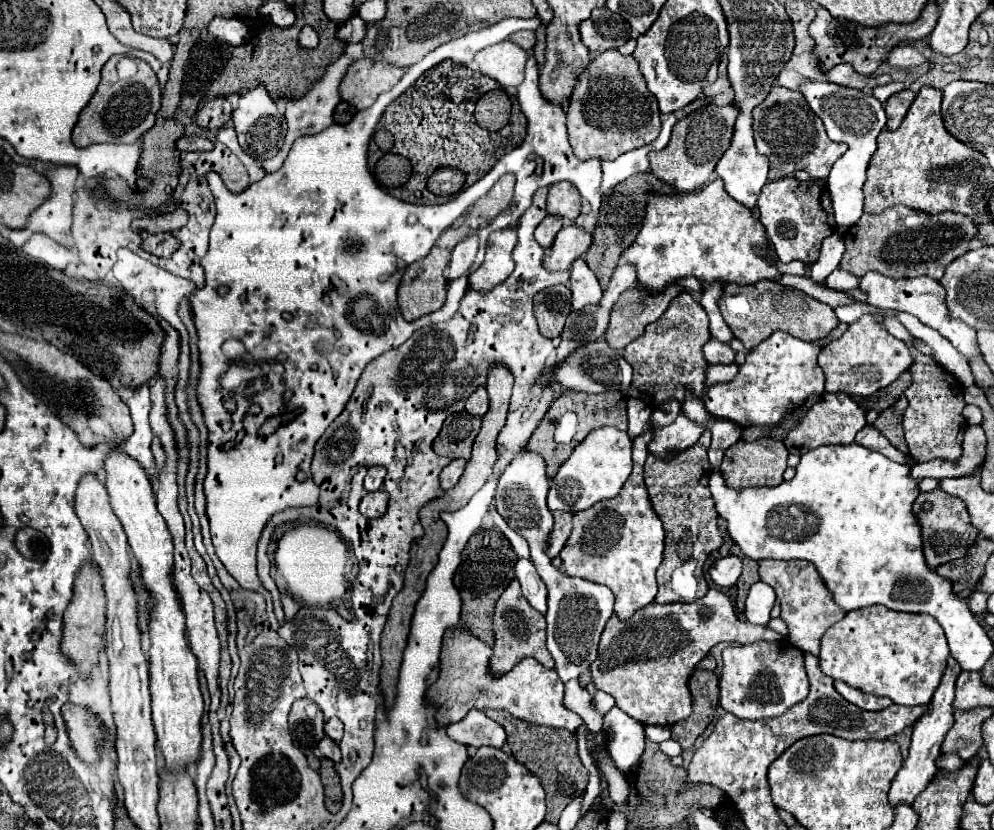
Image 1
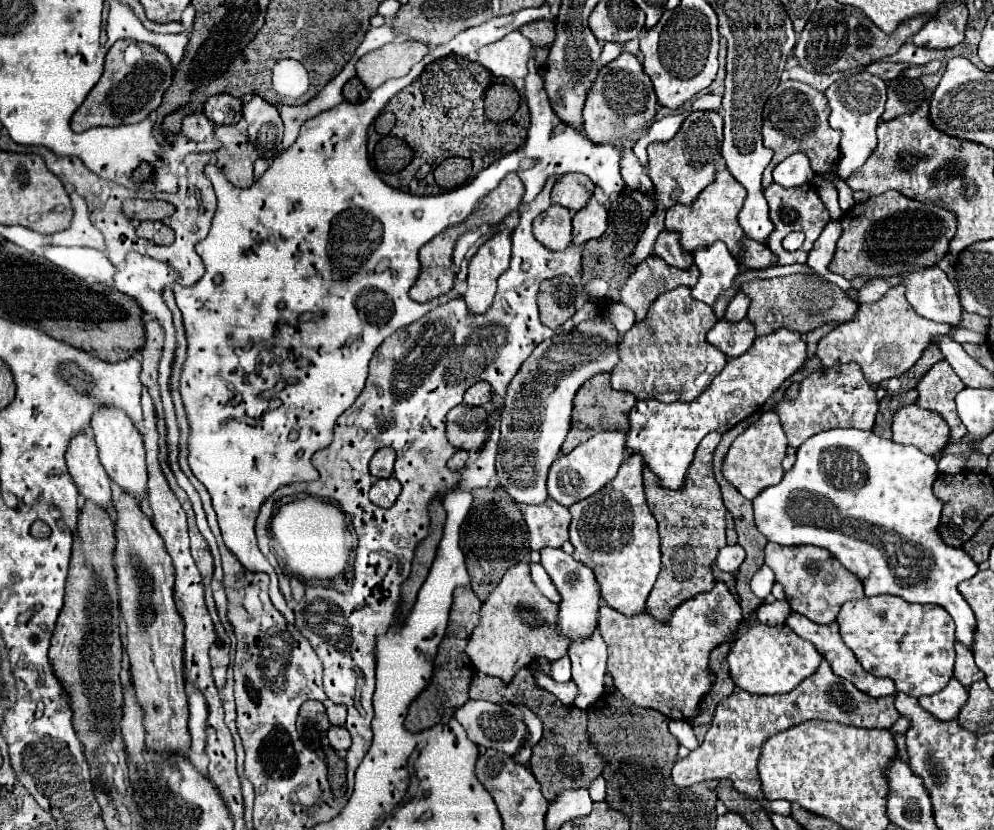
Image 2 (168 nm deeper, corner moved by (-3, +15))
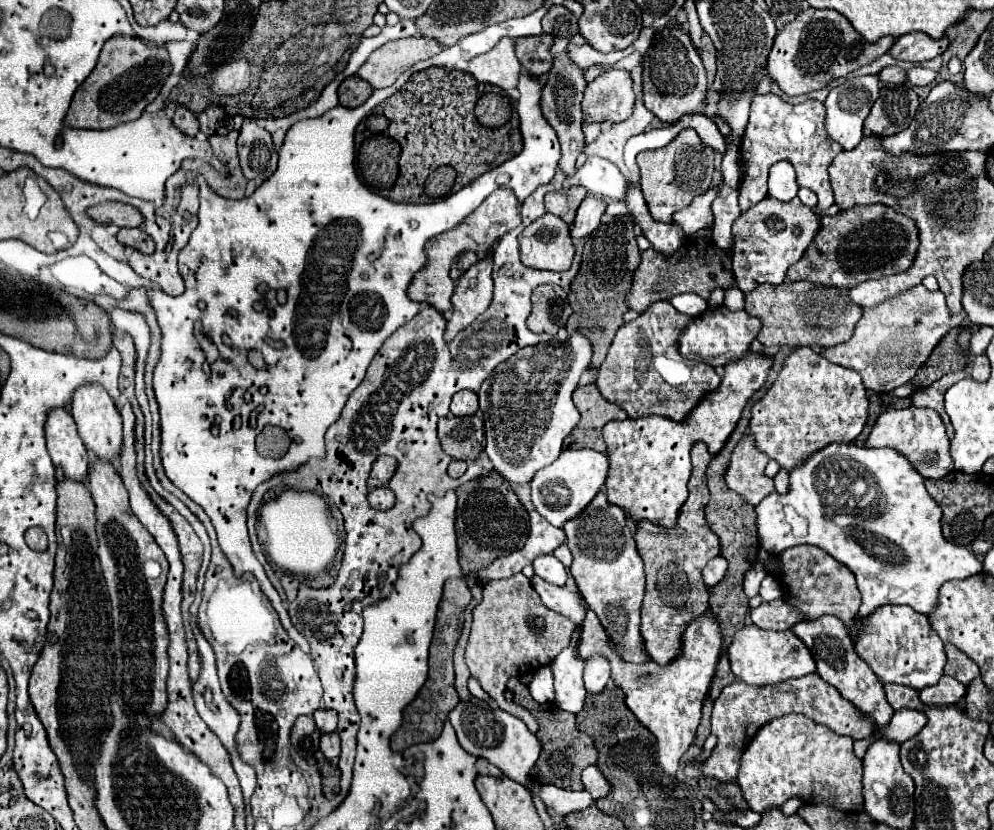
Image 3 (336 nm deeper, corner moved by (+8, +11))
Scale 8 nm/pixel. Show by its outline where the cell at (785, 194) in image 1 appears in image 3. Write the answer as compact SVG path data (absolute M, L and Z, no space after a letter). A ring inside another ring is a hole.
M765 197L753 209L741 213L733 223L733 275L737 287L747 293L761 283L779 285L785 281L787 269L797 263L805 249L813 243L819 229L819 219L807 205L795 197L791 201L779 201L775 197ZM801 225L801 235L793 235L793 227Z

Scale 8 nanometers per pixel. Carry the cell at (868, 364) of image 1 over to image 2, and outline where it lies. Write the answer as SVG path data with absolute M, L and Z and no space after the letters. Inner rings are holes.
M896 285L892 287L880 301L870 305L860 305L854 321L838 325L830 331L820 343L816 355L820 357L822 365L838 365L838 363L858 363L862 365L864 377L872 385L880 385L890 377L904 375L924 353L924 349L934 341L934 337L948 335L952 329L950 325L928 321L920 317L912 305L906 301L906 287Z

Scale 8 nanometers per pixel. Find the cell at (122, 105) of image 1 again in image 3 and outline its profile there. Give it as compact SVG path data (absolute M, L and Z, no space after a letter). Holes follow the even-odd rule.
M115 35L103 45L95 69L75 91L65 125L73 129L111 129L137 119L159 95L169 73L171 63L163 47L149 47L139 37Z

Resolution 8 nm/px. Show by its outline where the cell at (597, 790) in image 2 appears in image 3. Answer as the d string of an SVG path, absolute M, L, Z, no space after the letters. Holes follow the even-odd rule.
M589 765L583 771L583 785L591 793L593 801L597 801L599 797L605 797L609 791L609 783L605 781L605 777L599 773L599 769L595 765Z

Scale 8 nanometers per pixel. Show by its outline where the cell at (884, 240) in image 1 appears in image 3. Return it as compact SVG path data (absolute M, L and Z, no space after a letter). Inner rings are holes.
M873 203L873 205L855 205L853 209L845 209L837 215L825 215L821 219L821 229L815 235L815 241L809 245L805 255L789 267L787 279L789 281L811 281L811 283L821 283L821 285L835 285L833 275L839 273L839 287L851 289L857 283L885 277L885 275L895 275L903 273L913 265L913 257L917 255L917 245L919 245L919 233L917 233L917 223L911 217L905 217L903 213L897 213L895 209L889 209L887 205Z

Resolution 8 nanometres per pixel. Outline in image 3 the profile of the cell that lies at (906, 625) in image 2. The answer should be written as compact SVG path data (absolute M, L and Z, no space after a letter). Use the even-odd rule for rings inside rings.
M881 605L865 621L853 619L847 625L855 653L871 667L883 683L905 685L911 689L925 689L937 685L943 677L945 651L943 641L929 625L927 615L909 609L907 605Z

